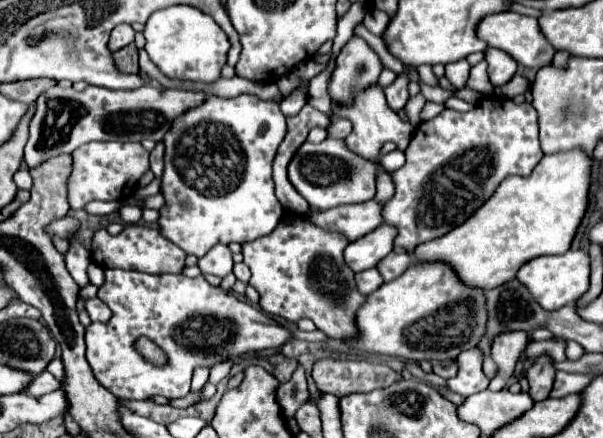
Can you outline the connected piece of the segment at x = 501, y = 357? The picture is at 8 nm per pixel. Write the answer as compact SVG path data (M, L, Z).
M505 332L495 338L491 356L497 364L497 374L491 378L489 390L503 390L507 380L513 376L517 360L527 344L527 332Z

